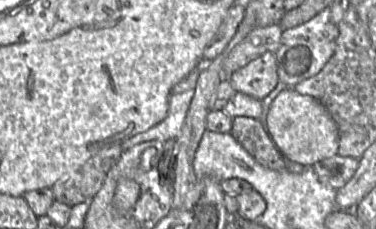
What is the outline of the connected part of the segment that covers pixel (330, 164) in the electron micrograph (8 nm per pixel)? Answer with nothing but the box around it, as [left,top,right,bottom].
[310,154,359,190]

